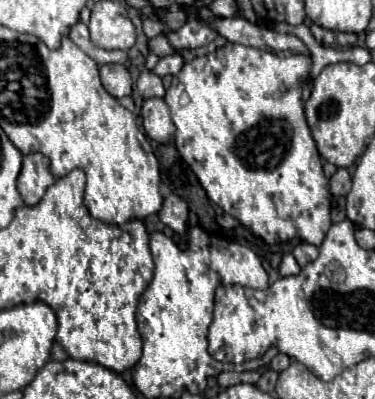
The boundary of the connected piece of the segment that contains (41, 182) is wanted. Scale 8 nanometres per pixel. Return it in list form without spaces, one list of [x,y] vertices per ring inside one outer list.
[[[42,154],[24,156],[18,178],[18,192],[24,204],[36,206],[52,184],[54,184],[54,176],[48,172],[48,160]]]

